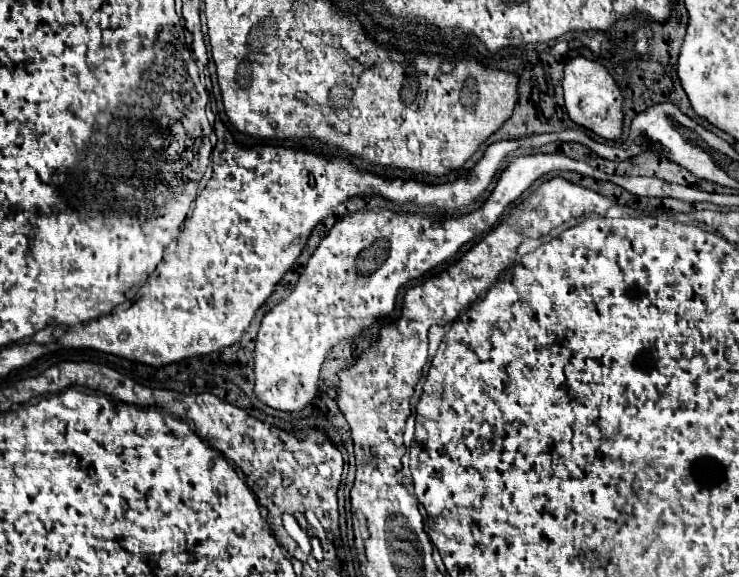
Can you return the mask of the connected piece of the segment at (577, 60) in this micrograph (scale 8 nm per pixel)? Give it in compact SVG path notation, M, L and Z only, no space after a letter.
M574 57L572 61L565 63L562 88L566 111L576 125L582 125L584 129L604 139L616 139L620 135L622 117L624 117L622 93L614 83L614 79L608 75L604 65L584 57Z

